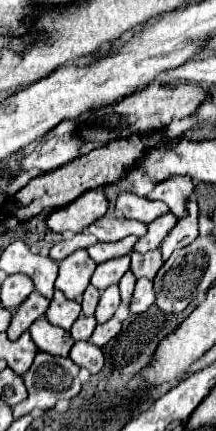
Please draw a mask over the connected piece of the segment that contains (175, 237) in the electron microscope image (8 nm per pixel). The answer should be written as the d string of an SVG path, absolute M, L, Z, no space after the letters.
M195 198L187 200L187 216L179 218L175 228L167 234L167 240L163 240L161 244L161 256L167 260L171 256L173 250L177 248L185 248L187 244L191 244L197 238L197 202Z

